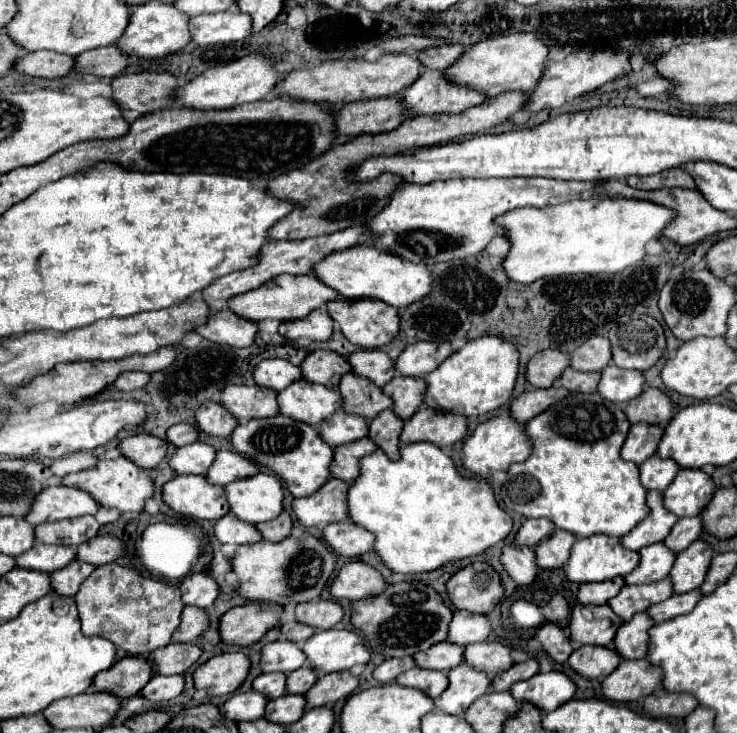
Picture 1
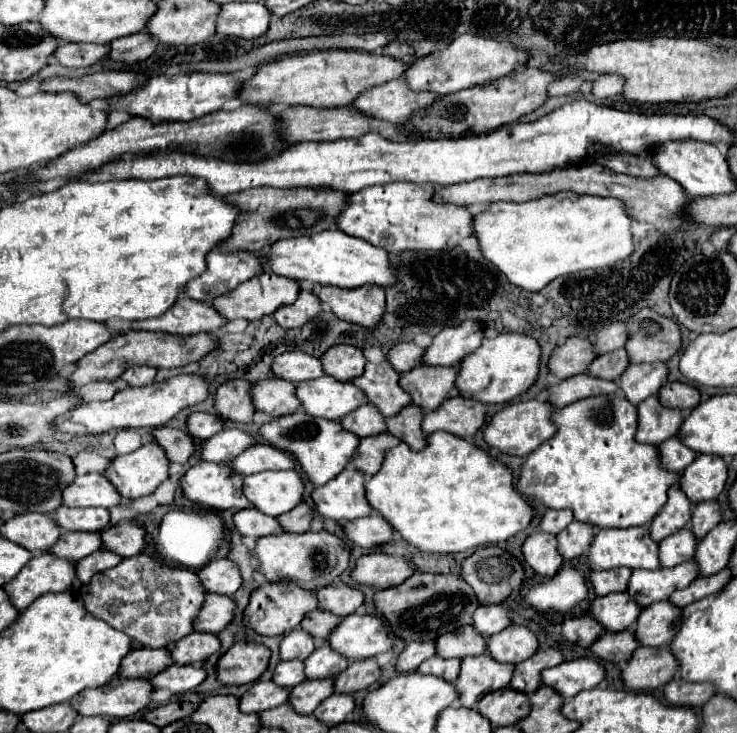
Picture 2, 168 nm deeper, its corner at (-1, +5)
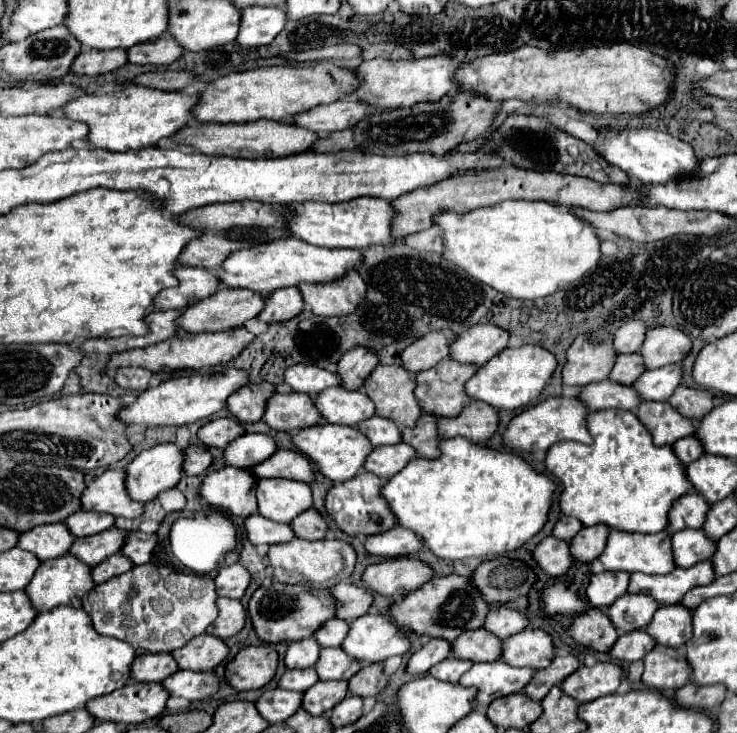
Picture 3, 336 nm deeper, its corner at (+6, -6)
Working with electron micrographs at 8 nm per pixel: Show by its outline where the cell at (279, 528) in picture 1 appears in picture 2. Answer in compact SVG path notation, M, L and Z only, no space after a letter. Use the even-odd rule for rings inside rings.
M300 502L298 508L278 516L278 522L282 524L282 530L286 532L308 532L312 518L314 518L312 508L306 502Z

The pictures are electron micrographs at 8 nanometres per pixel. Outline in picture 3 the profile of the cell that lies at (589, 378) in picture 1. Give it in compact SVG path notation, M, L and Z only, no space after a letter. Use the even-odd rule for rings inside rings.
M629 353L629 355L619 355L615 359L615 365L609 373L611 381L617 381L621 385L631 385L641 373L645 371L643 361L639 357L639 353Z

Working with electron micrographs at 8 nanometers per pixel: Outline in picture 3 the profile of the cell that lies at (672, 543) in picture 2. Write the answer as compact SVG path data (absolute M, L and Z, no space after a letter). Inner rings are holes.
M683 529L671 537L671 549L677 567L691 567L699 561L711 559L715 543L707 539L701 529Z

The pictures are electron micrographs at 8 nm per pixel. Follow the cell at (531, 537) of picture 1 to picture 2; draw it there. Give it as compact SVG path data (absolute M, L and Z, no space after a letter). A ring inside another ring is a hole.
M548 510L544 520L540 522L540 530L544 532L562 532L570 522L574 520L574 514L570 510Z

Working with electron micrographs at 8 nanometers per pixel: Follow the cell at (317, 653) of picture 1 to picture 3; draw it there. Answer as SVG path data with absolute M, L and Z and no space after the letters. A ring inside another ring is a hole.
M363 615L349 623L349 633L341 649L361 665L369 665L407 653L409 639L391 617Z

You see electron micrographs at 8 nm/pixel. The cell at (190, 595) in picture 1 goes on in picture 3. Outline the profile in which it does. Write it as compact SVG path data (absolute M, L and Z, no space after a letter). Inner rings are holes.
M239 563L219 569L219 573L215 577L215 589L217 589L219 597L241 599L247 585L249 585L249 573Z

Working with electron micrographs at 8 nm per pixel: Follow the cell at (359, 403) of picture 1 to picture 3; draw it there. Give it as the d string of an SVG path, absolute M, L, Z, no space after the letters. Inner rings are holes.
M379 365L365 379L365 393L375 403L375 415L387 417L401 427L413 427L421 415L415 403L415 377L401 365Z

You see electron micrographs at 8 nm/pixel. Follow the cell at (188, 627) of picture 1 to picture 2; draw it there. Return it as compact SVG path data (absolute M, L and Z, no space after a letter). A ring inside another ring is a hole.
M208 594L204 606L194 622L194 630L218 634L232 622L234 612L236 612L236 600L232 596Z

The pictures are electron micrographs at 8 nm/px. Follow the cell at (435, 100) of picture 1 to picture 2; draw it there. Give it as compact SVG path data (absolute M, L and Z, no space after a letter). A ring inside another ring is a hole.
M398 78L398 80L390 80L388 84L368 88L366 92L358 94L356 100L352 100L348 106L370 118L402 124L416 110L432 104L436 98L438 94L434 92L412 92L406 86L406 80Z

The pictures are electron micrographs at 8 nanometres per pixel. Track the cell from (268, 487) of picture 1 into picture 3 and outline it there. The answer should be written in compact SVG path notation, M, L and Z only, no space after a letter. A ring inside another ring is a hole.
M263 479L255 487L259 515L275 523L291 523L295 515L307 511L313 503L311 487L301 481Z

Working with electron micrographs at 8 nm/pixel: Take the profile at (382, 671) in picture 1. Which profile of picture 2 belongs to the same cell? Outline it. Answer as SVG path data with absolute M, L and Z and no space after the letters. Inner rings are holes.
M426 640L426 642L408 642L404 652L400 654L396 662L398 672L414 672L418 664L422 664L426 658L436 654L436 642Z

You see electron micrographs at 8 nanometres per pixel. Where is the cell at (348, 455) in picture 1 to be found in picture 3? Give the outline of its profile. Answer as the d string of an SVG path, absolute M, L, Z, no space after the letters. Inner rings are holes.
M405 443L389 445L389 447L375 447L367 455L363 469L369 473L375 473L383 481L387 481L395 473L399 473L413 457L415 457L415 449L411 445L405 445Z

